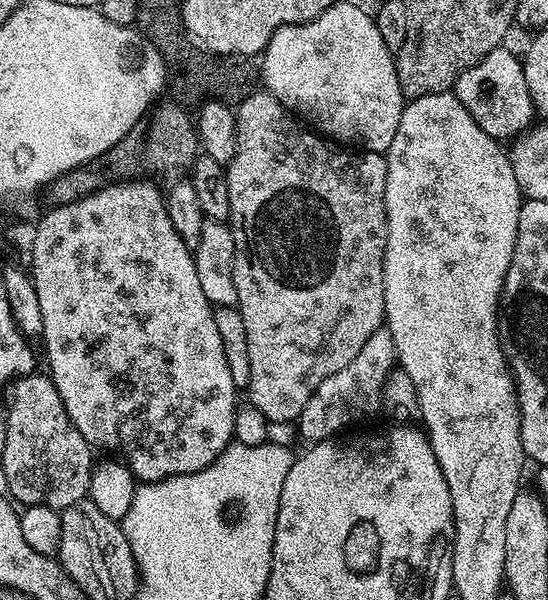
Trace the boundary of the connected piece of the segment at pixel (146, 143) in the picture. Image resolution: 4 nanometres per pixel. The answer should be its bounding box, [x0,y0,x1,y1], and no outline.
[53,100,199,205]

